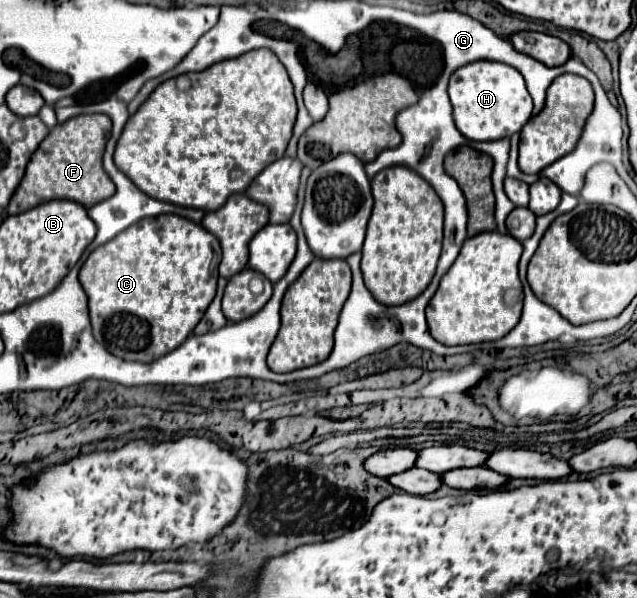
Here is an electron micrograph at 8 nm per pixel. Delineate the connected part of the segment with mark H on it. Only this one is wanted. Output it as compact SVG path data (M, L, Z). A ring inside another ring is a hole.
M475 61L451 75L449 97L457 129L471 141L497 141L519 133L533 115L533 101L521 73L505 63Z

